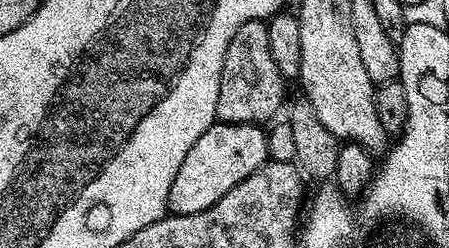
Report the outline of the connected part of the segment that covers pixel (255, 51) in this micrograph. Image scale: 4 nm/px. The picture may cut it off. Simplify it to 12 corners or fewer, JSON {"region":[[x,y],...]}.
{"region":[[260,20],[228,42],[216,94],[223,124],[265,125],[284,78]]}

